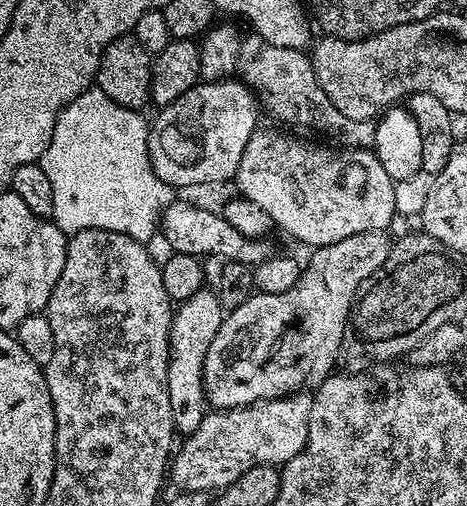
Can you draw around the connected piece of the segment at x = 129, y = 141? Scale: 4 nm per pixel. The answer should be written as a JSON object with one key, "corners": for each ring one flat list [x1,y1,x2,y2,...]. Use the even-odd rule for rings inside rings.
{"corners":[[113,100,107,102,99,102,99,106,95,106,95,110,91,110,91,118,87,118,87,114,83,114,83,118,75,118,75,114,68,113,65,109,59,113,59,119,55,121,55,131,51,134,51,141,47,145,47,149,43,151,41,165,46,176,49,176,50,187,53,190,53,210,50,221,55,223,57,229,62,230,64,234,70,236,83,229,107,229,109,232,117,232,119,234,128,235,134,240,141,243,150,243,150,239,156,236,160,217,162,212,170,203,175,200,175,190,152,170,152,162,149,160,148,154,148,132,150,130,147,120,144,120,143,114,140,111,127,109,120,106,115,110,117,104],[91,122,119,122,119,126,91,126]]}

